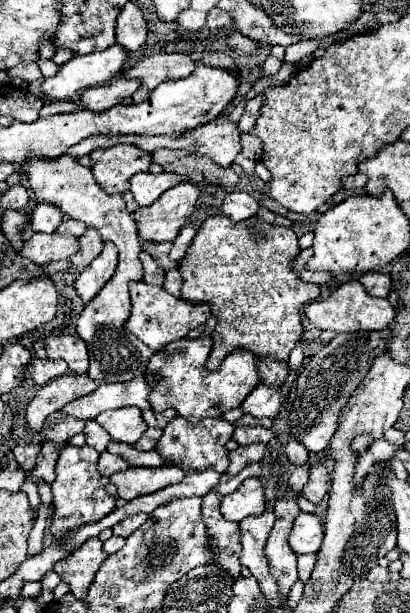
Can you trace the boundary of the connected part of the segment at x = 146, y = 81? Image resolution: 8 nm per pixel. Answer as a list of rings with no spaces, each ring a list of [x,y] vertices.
[[[157,53],[151,55],[139,63],[135,63],[131,69],[127,69],[127,77],[141,79],[139,91],[133,93],[133,101],[139,103],[149,97],[149,93],[163,81],[169,79],[181,79],[191,75],[195,69],[195,63],[191,57],[181,53]]]

